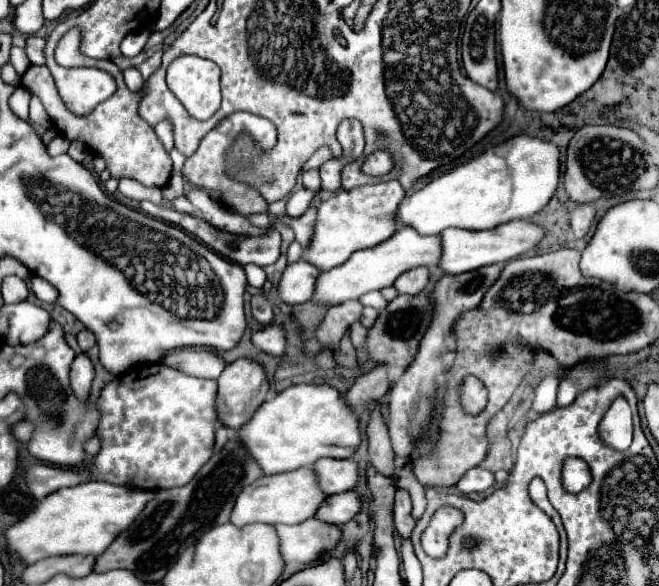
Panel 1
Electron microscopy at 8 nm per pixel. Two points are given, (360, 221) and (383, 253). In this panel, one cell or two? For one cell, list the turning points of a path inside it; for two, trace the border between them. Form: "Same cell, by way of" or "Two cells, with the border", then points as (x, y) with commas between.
Two cells, with the border (321, 272), (341, 266), (358, 250), (373, 248), (389, 240), (389, 237), (395, 235), (398, 231), (399, 225)

